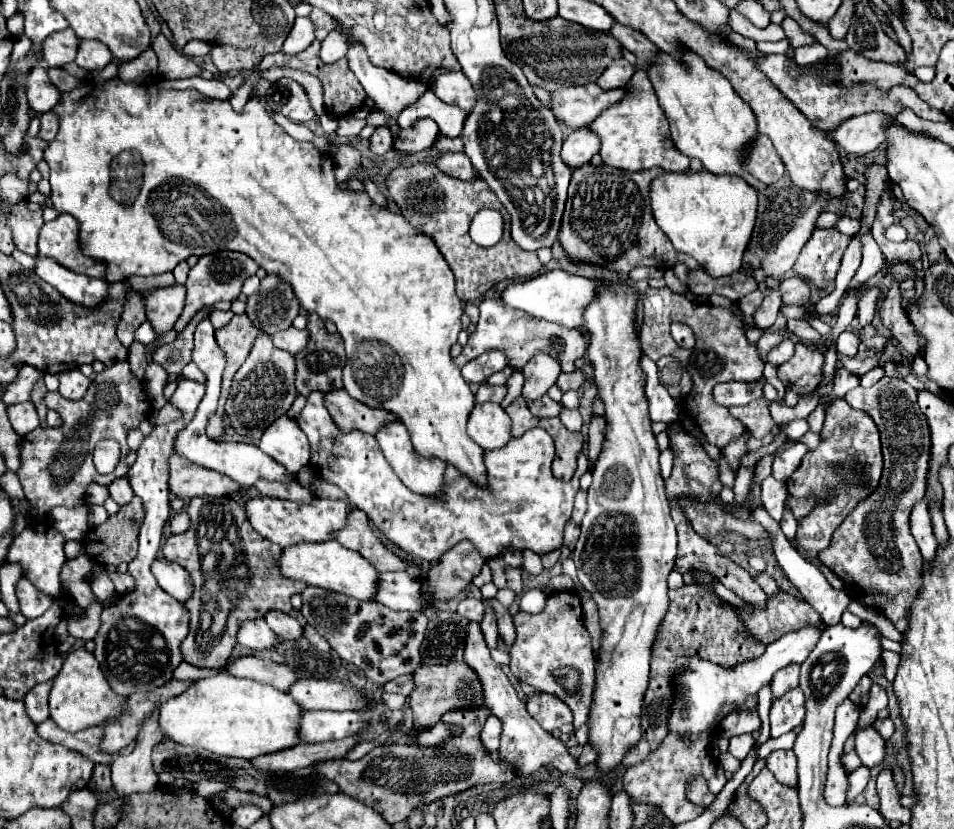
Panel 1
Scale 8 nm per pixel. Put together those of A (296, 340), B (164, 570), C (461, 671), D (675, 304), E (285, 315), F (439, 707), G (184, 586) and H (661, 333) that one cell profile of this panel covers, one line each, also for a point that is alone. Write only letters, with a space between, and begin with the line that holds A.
A
B G
C F
D H
E

